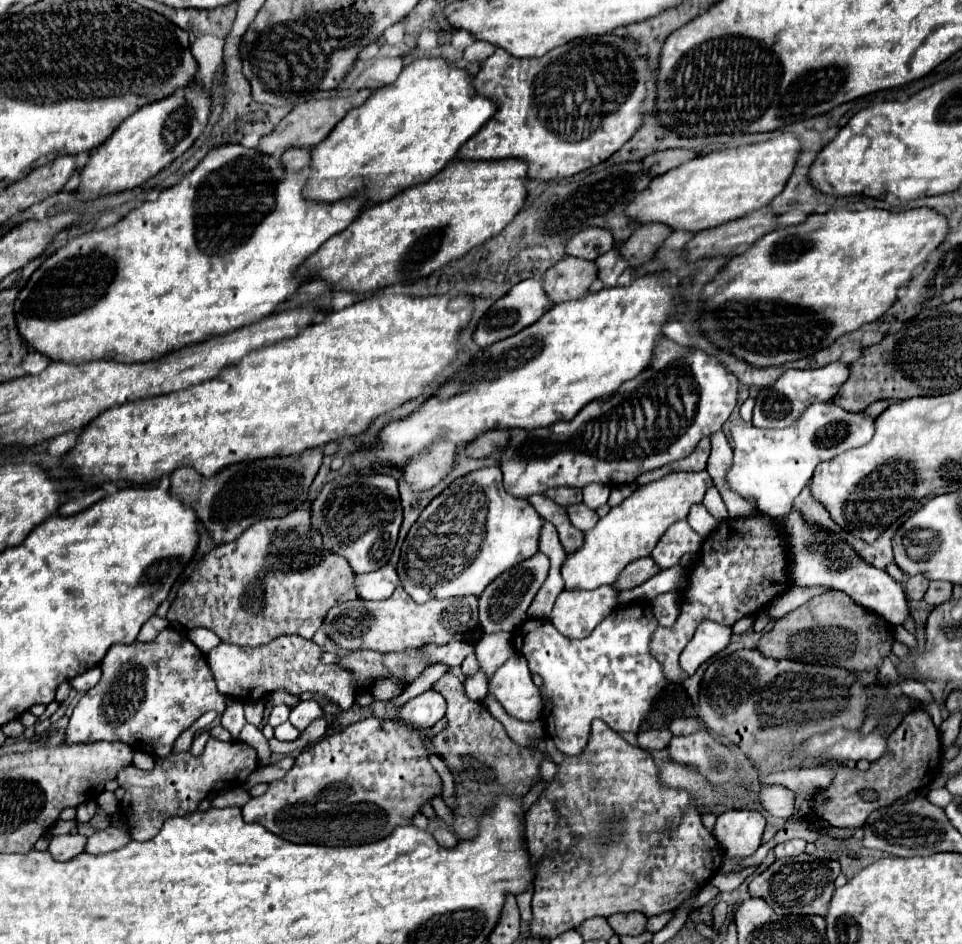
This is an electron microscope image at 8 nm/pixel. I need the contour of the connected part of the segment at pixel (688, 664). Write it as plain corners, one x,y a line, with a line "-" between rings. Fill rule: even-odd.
704,620
698,626
694,638
680,654
680,666
684,668
684,672
692,676
700,668
700,664
704,664
708,658
712,658
730,644
730,636
732,630
728,626
720,626
716,622

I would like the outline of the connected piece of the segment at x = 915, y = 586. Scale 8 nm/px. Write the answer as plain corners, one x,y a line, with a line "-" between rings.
912,576
912,578
908,578
906,584
904,584
906,596
910,600
922,600
926,590
928,590
928,584
930,584
930,580
924,578
924,576

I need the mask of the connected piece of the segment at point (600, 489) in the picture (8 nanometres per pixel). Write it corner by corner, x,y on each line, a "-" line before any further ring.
588,484
588,486
582,490
582,494
584,494
584,500
582,500
582,502
584,502
588,508
598,510
602,504
608,502
610,488
604,486
604,484

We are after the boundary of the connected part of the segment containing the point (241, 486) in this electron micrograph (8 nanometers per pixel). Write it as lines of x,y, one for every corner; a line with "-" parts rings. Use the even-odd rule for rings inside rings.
312,448
294,456
274,456
254,462
240,462
224,468
206,480
192,468
178,468
170,474
170,490
176,498
190,506
216,546
236,540
248,526
264,518
286,516
306,502
308,488
322,464
322,450

